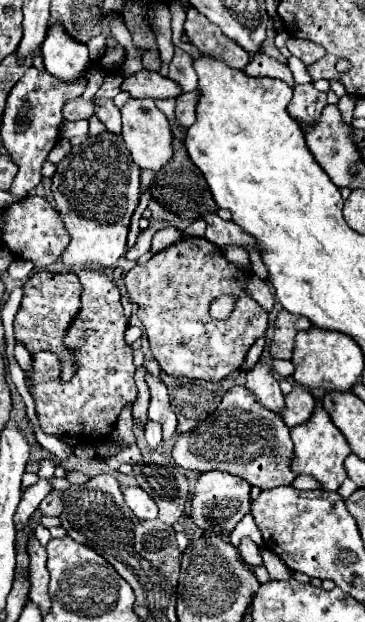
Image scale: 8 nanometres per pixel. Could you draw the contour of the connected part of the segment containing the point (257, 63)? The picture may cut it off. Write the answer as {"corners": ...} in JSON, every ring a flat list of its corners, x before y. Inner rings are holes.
{"corners":[[262,52,256,54,243,71,249,77,279,78,292,89,296,86,288,65,280,63]]}

